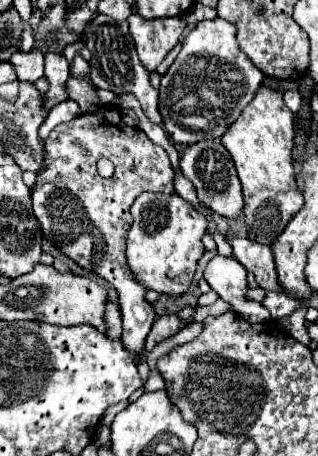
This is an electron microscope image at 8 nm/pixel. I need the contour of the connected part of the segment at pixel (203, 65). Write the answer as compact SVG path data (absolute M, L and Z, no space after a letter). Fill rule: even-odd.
M220 17L200 21L188 33L176 61L162 77L158 109L174 143L192 145L202 139L222 137L254 99L264 73L240 51L234 31L234 23Z

